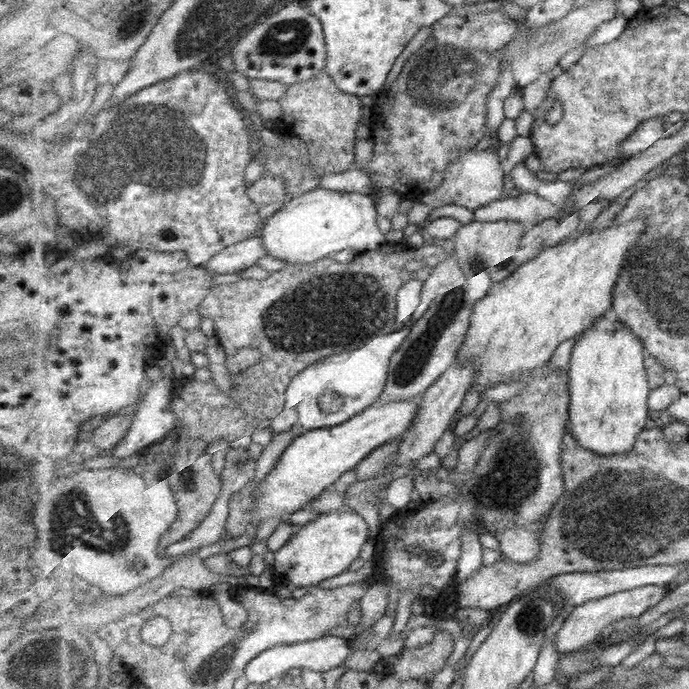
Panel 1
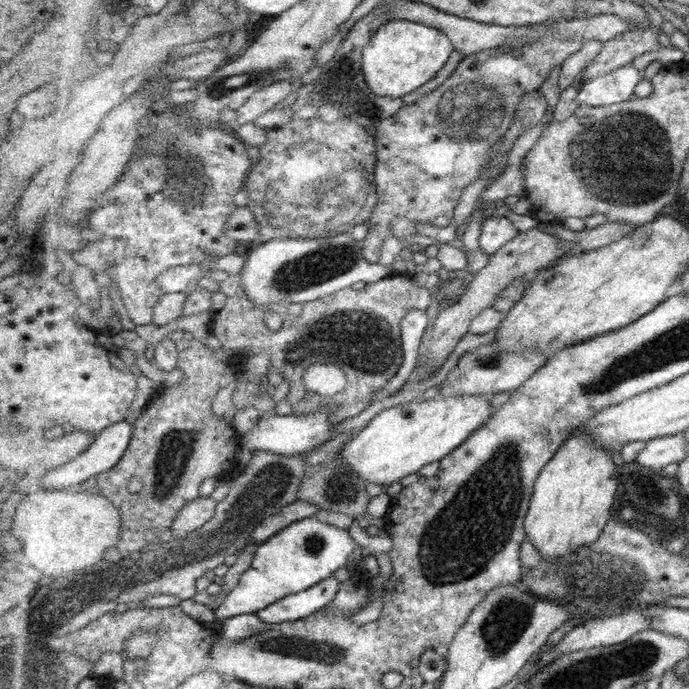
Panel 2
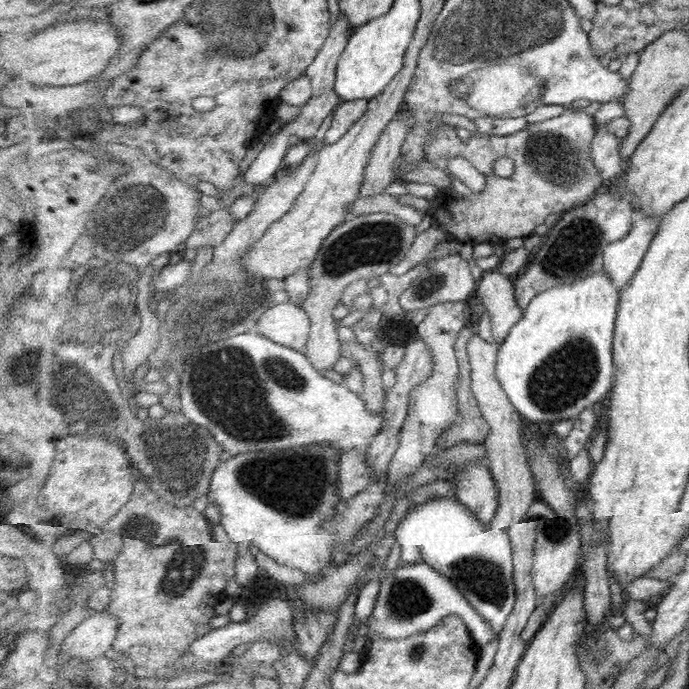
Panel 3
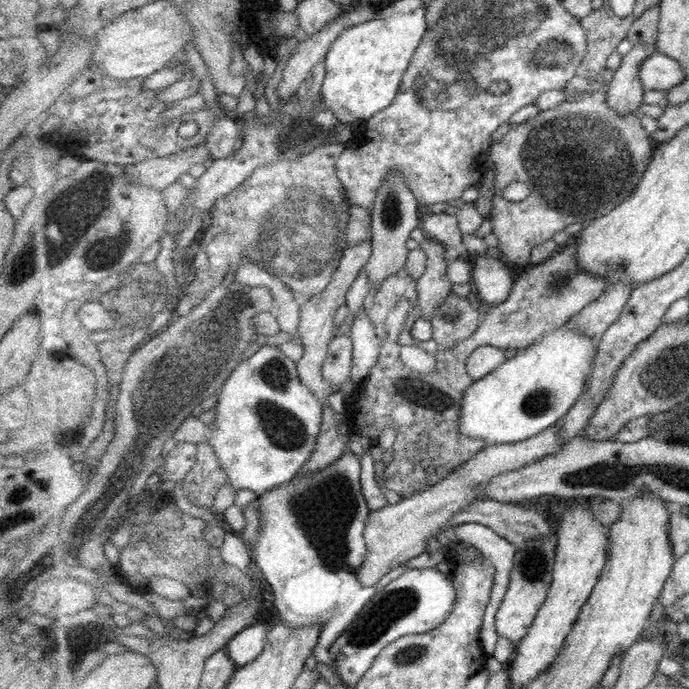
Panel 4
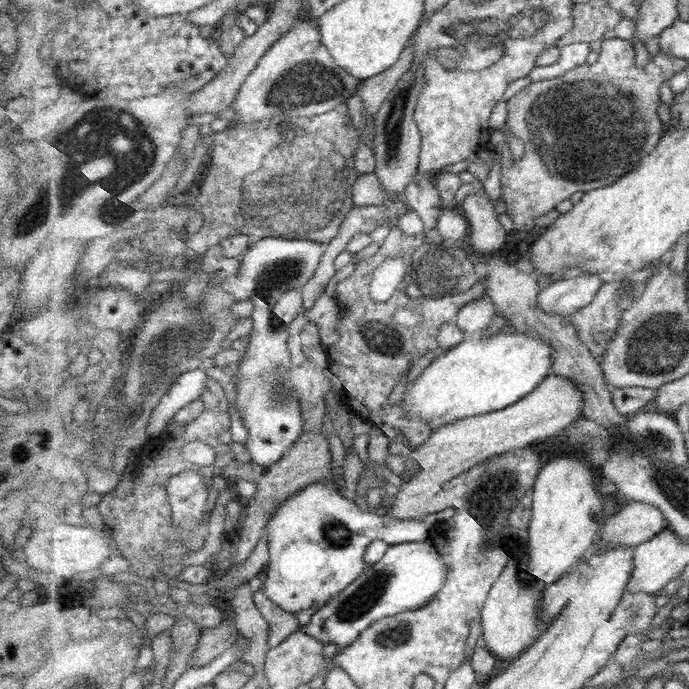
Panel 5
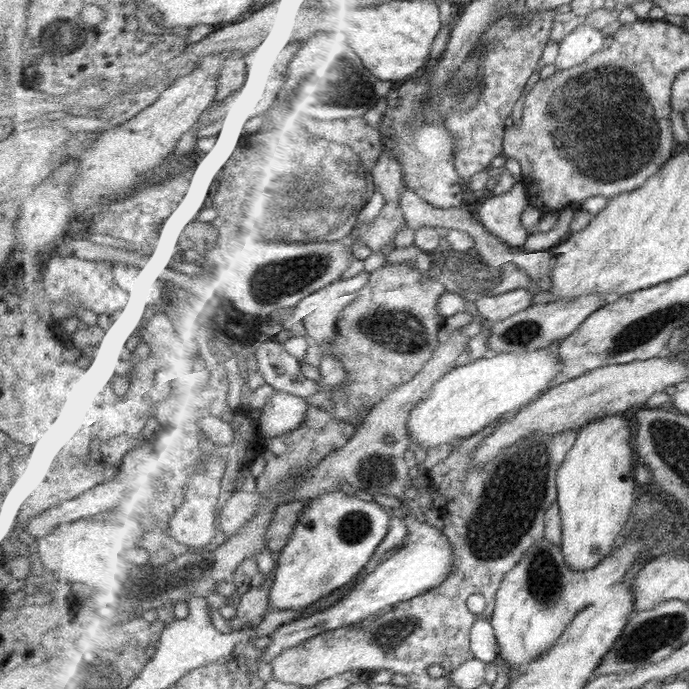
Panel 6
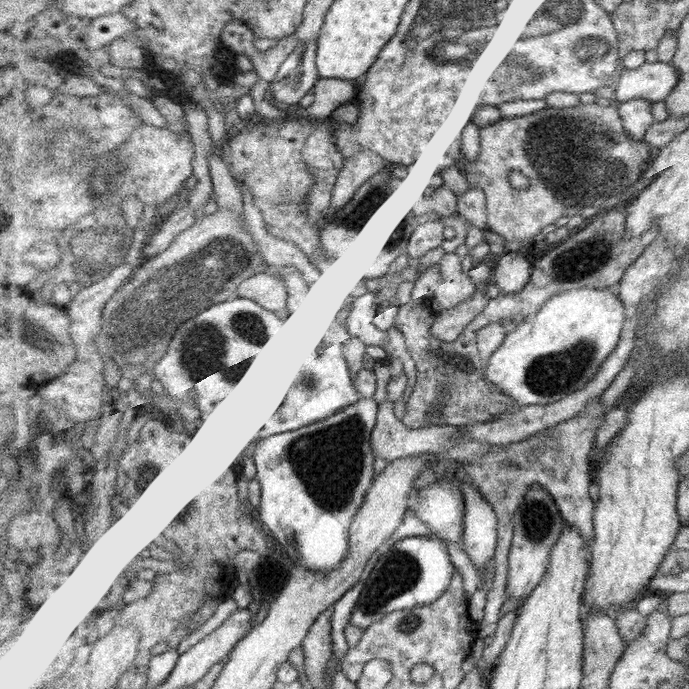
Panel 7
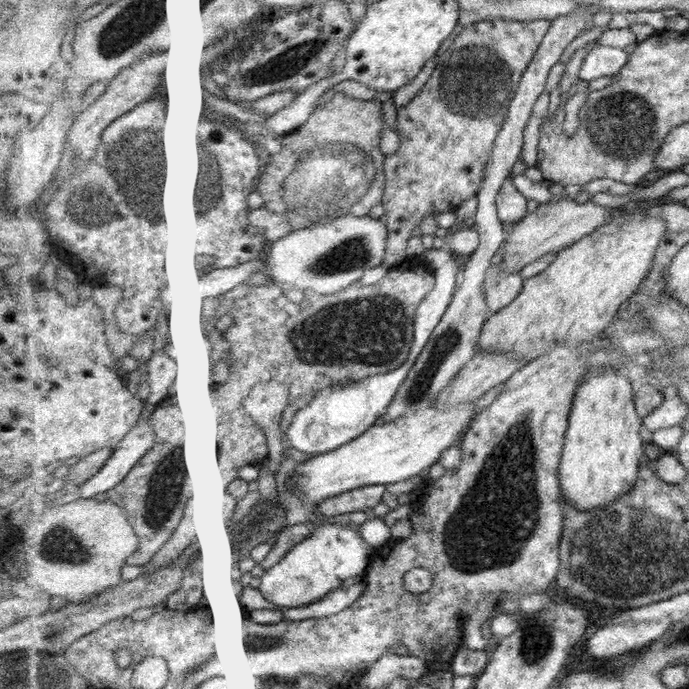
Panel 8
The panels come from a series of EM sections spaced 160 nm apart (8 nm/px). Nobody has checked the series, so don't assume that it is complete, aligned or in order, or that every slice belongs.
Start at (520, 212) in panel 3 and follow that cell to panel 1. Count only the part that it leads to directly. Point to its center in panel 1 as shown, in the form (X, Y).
(664, 62)

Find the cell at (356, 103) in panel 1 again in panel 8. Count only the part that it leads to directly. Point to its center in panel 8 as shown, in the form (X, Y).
(331, 166)

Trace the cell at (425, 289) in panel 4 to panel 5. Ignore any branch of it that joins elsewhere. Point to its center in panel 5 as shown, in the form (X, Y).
(423, 196)

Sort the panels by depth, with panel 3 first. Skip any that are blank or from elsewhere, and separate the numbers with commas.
3, 7, 4, 5, 6, 2, 8, 1

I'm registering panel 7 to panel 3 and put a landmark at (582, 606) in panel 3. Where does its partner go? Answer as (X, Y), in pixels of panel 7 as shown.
(575, 590)

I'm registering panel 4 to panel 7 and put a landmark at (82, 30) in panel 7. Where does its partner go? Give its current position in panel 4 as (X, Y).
(94, 101)

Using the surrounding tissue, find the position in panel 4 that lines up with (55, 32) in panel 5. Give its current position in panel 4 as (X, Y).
(51, 94)

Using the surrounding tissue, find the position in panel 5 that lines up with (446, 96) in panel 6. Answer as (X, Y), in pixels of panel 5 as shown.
(428, 93)

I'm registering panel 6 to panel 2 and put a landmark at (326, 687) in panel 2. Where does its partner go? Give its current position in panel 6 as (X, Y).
(378, 673)

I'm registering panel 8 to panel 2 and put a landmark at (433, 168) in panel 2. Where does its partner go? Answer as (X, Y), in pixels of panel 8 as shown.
(446, 142)

